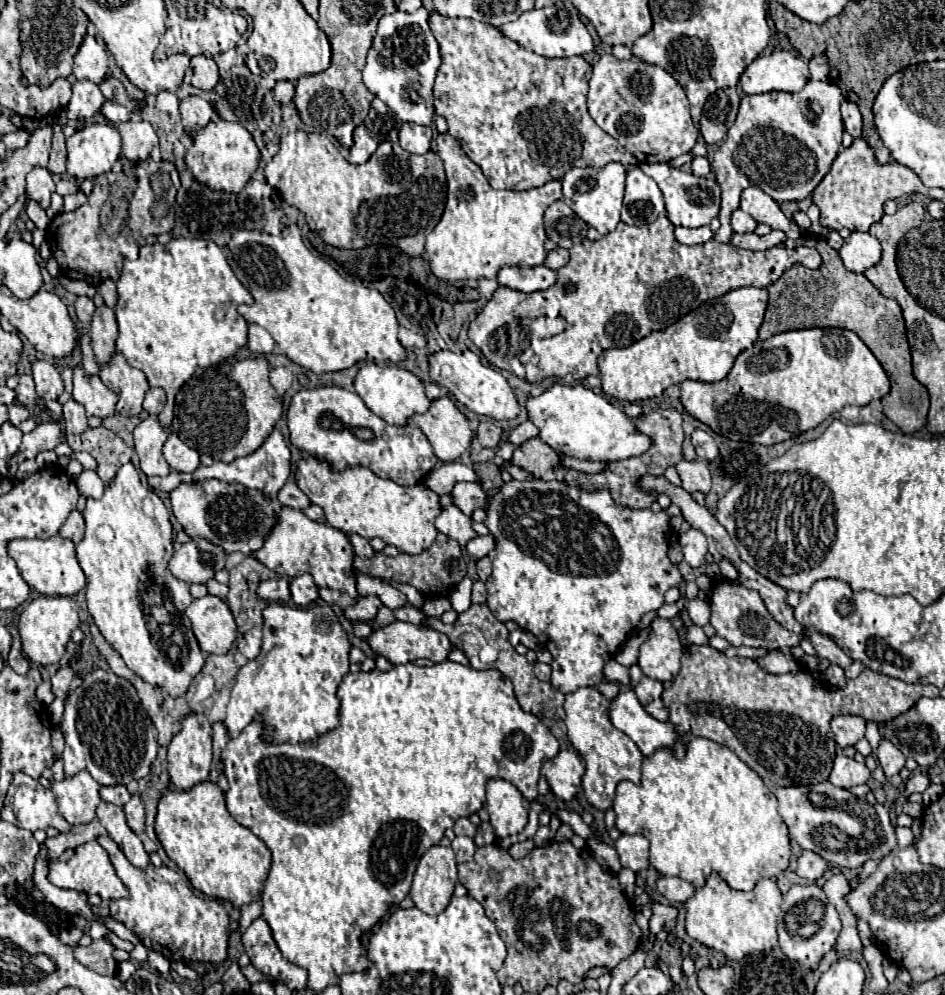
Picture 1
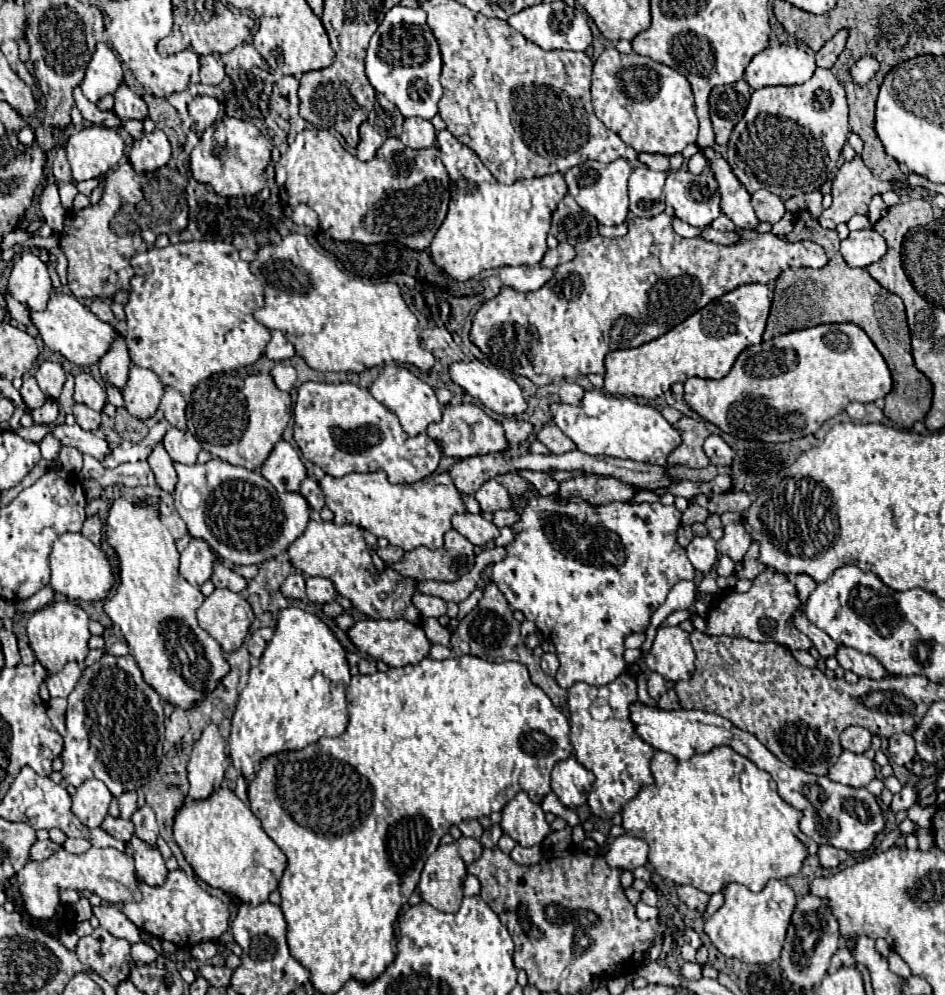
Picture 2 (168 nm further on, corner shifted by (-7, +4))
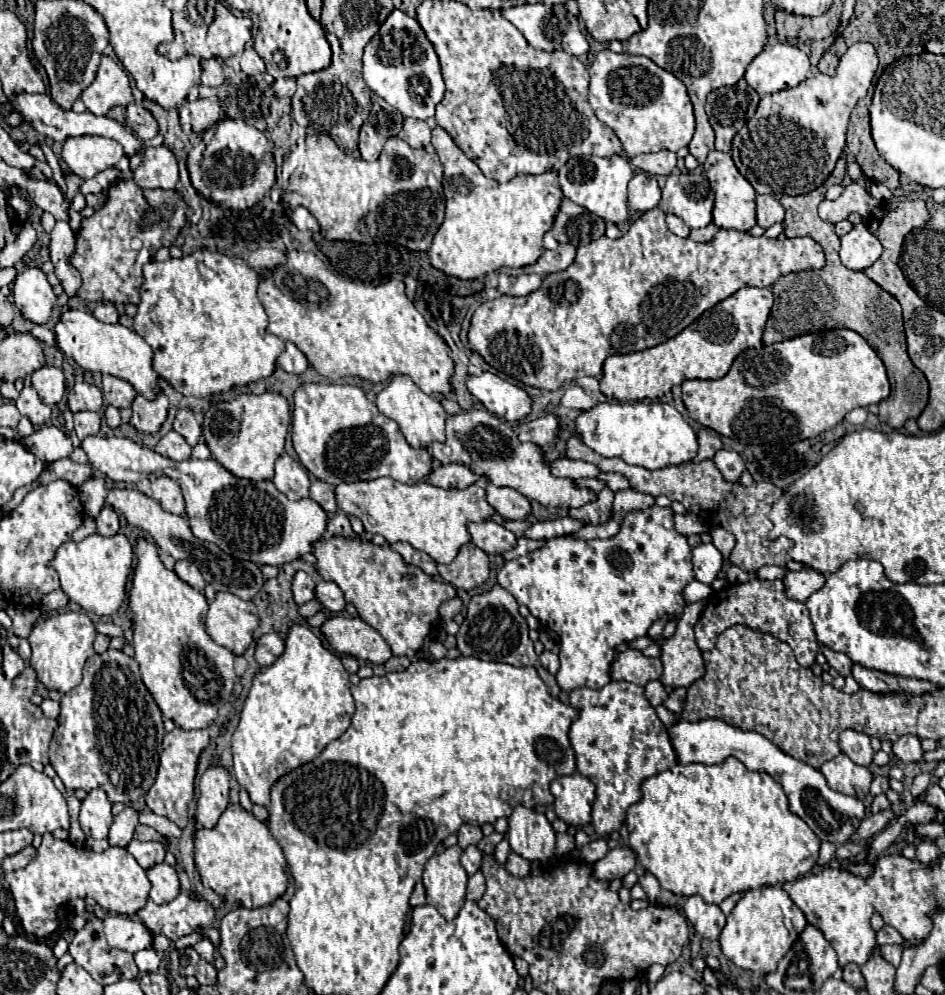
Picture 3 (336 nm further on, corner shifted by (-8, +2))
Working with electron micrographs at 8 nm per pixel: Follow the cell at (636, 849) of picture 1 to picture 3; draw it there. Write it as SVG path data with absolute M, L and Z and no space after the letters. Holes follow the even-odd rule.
M618 846L594 864L596 878L600 880L624 878L630 870L634 870L634 866L636 866L636 854L630 846Z

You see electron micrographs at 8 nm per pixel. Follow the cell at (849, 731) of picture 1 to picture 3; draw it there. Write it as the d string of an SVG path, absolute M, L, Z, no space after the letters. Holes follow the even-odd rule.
M844 730L840 734L840 748L842 752L856 764L868 766L872 762L874 750L870 746L870 736L856 732L856 730Z

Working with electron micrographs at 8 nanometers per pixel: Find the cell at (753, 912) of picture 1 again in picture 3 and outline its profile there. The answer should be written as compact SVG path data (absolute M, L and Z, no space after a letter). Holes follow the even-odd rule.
M764 886L742 894L734 910L728 914L726 926L722 928L718 940L724 956L736 966L760 974L770 974L776 970L784 952L788 952L806 924L808 922L802 910L790 900L788 892L782 886Z

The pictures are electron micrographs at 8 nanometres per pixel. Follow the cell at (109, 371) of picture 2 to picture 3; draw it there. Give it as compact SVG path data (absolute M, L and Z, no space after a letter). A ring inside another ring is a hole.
M104 376L102 378L102 394L104 398L108 400L108 404L116 406L116 408L124 408L124 406L130 406L134 396L136 396L136 390L132 388L130 382L118 378L118 376Z

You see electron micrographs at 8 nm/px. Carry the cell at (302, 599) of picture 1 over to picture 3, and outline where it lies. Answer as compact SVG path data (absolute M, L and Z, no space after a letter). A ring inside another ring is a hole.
M326 580L318 582L318 584L316 584L316 598L318 598L320 604L322 604L326 610L330 610L330 612L340 612L340 610L344 610L344 606L346 606L344 596L342 596L340 588L338 588L334 582L326 582Z

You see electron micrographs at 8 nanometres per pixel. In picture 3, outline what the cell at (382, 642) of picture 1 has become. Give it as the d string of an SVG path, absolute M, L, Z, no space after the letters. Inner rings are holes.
M328 618L322 632L326 634L330 646L340 654L362 658L370 664L386 664L392 658L392 650L386 640L362 618Z

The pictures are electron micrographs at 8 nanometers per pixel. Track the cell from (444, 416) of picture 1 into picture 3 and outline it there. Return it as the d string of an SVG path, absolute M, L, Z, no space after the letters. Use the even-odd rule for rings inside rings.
M466 410L446 418L446 440L430 444L432 456L442 464L458 462L472 466L474 472L484 472L484 476L496 486L510 486L524 494L530 500L536 500L544 506L566 506L580 508L586 502L594 500L592 490L574 488L570 478L554 478L548 464L542 460L540 448L536 444L520 442L516 432L498 416L486 410Z

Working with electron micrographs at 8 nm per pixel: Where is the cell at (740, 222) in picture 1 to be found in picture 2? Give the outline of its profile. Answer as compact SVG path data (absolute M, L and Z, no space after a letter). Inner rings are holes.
M703 148L701 152L711 162L711 172L713 172L713 176L715 176L715 180L719 184L719 192L721 192L721 212L737 228L757 228L759 220L757 220L757 216L753 212L753 206L751 206L751 194L735 178L731 166L713 148Z

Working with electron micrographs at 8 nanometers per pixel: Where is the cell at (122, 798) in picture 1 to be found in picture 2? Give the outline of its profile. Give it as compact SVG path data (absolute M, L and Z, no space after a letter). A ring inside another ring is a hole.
M125 792L119 796L119 810L121 818L129 820L131 814L137 810L137 792Z

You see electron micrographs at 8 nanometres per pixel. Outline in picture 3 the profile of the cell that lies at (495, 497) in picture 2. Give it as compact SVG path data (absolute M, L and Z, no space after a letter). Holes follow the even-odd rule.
M488 484L486 500L506 520L524 520L530 514L530 500L512 488Z

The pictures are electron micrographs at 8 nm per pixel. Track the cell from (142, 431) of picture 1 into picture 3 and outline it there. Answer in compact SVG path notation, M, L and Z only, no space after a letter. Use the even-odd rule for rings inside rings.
M160 476L152 480L152 498L158 500L164 510L184 516L184 498L180 486L172 478Z

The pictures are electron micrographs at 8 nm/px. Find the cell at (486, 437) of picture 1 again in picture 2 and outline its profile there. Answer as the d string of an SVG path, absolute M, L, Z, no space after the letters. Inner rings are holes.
M511 418L511 420L505 420L505 422L503 422L503 430L505 430L505 436L507 436L509 444L511 444L511 446L519 446L519 444L523 444L523 442L529 438L529 434L533 432L533 424Z

